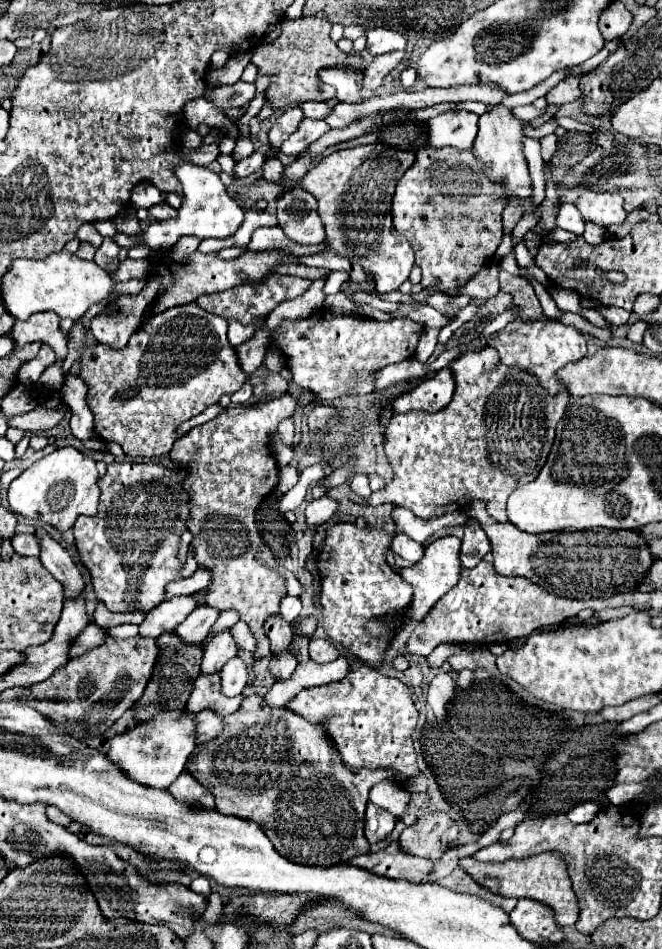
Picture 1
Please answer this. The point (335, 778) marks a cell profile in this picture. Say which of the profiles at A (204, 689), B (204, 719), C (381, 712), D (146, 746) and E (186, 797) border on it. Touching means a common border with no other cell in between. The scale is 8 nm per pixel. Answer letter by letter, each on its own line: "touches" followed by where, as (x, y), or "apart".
A: touches (237, 708)
B: touches (215, 736)
C: touches (334, 747)
D: touches (188, 757)
E: touches (202, 786)

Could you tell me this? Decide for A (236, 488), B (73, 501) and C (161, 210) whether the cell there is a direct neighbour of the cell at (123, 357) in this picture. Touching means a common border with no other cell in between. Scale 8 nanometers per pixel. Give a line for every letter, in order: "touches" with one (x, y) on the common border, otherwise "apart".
A: touches (172, 447)
B: apart
C: apart

